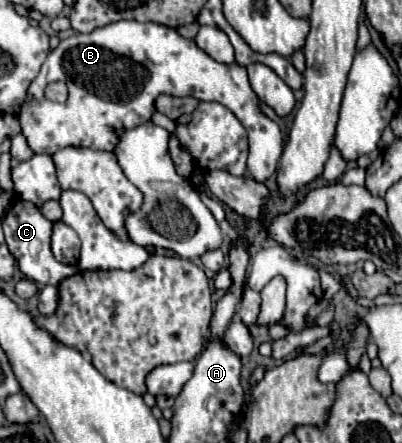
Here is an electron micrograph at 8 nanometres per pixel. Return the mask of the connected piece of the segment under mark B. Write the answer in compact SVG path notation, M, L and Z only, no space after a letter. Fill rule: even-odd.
M120 20L96 28L90 34L76 34L62 40L58 48L48 54L40 74L30 84L18 120L34 154L54 154L66 146L114 150L118 144L114 130L148 122L154 114L154 100L160 94L192 96L204 102L214 100L230 108L248 132L248 172L258 182L266 182L276 172L284 138L280 126L260 112L260 100L250 88L246 68L236 62L214 62L194 40L182 38L174 28L162 24ZM58 80L68 84L66 104L50 102L44 96L44 86Z

